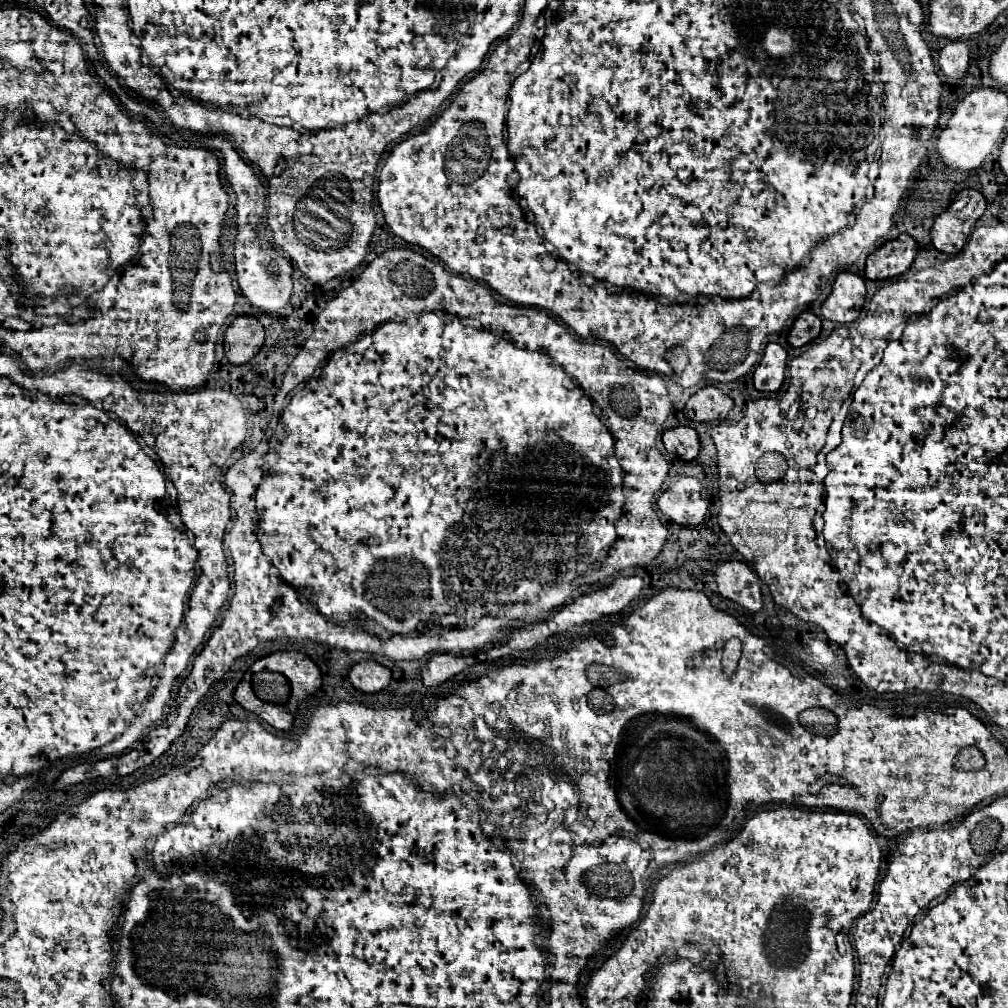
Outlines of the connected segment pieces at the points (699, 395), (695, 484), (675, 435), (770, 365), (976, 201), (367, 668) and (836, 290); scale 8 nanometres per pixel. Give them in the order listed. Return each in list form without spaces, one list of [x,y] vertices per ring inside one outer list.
[[[703,387],[693,393],[683,409],[685,417],[691,421],[717,421],[725,419],[733,407],[733,399],[717,387]]]
[[[679,477],[661,493],[661,497],[657,499],[657,507],[663,515],[667,515],[677,525],[699,525],[707,511],[707,501],[703,499],[701,491],[703,491],[703,487],[695,477]]]
[[[673,427],[663,433],[663,445],[683,461],[691,461],[699,453],[699,437],[691,427]]]
[[[769,343],[765,347],[761,363],[757,365],[757,369],[753,373],[755,389],[769,391],[769,393],[779,391],[783,385],[783,379],[785,379],[785,361],[787,361],[785,349],[777,343]]]
[[[975,189],[961,191],[969,201],[963,209],[947,209],[943,211],[933,227],[931,227],[931,243],[937,251],[943,253],[959,253],[973,231],[975,221],[985,211],[985,197]]]
[[[369,659],[369,661],[359,661],[349,669],[349,681],[353,687],[365,693],[377,693],[383,687],[389,685],[391,681],[391,669],[385,665]]]
[[[841,271],[833,283],[833,291],[821,307],[821,313],[829,321],[851,323],[859,317],[867,297],[865,279],[851,271]]]

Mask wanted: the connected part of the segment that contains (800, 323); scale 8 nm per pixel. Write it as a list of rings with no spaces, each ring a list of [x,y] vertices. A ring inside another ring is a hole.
[[[805,311],[793,323],[787,341],[791,347],[803,347],[803,345],[811,343],[813,339],[817,339],[819,333],[821,333],[821,319],[815,313]]]

